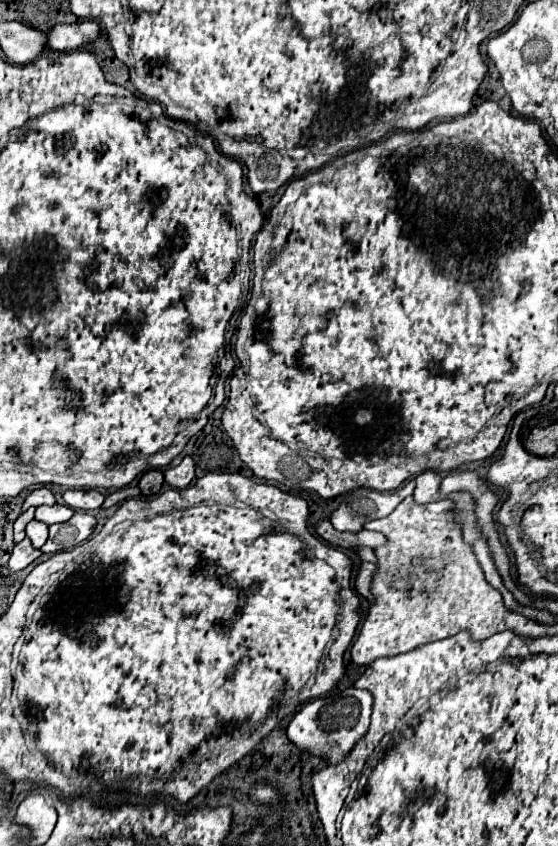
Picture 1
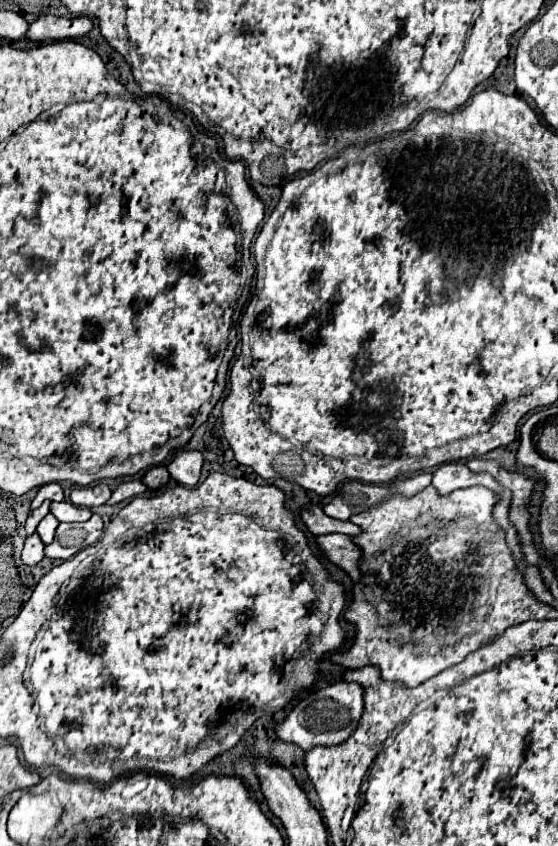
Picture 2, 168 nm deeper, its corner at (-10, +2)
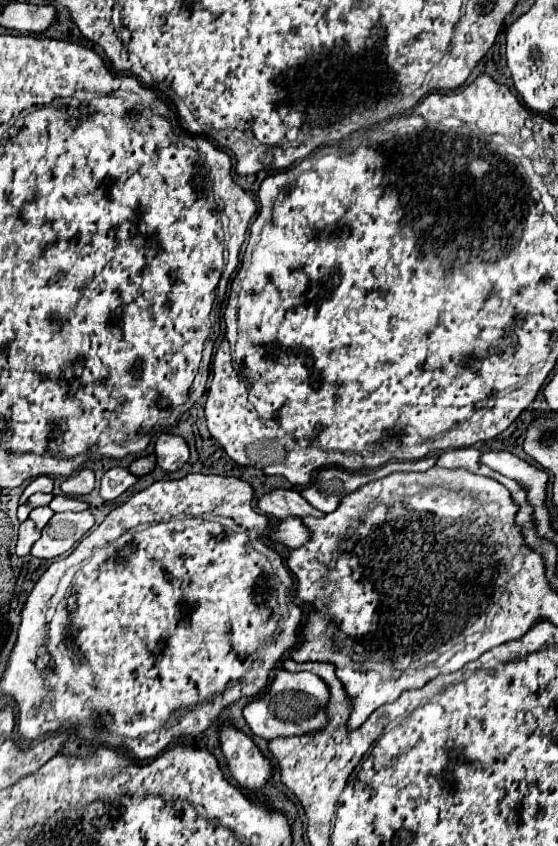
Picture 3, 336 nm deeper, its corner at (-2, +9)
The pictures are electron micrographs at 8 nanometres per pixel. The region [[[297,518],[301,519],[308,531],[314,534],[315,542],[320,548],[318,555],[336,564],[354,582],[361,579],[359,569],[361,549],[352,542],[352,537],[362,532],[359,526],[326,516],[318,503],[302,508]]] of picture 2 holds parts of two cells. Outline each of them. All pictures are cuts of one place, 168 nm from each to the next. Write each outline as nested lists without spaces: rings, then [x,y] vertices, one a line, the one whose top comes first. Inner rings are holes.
[[[318,503],[302,508],[297,518],[304,522],[308,531],[314,534],[314,536],[339,533],[353,537],[362,532],[359,526],[352,522],[326,516]]]
[[[333,533],[315,536],[315,540],[320,548],[318,555],[322,555],[332,564],[336,564],[354,582],[361,579],[362,575],[359,569],[361,549],[352,542],[352,537],[346,534]]]

